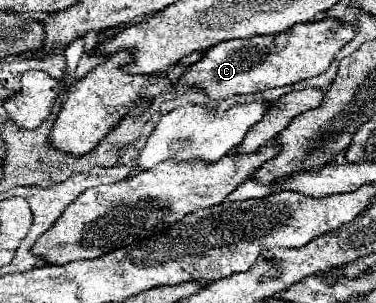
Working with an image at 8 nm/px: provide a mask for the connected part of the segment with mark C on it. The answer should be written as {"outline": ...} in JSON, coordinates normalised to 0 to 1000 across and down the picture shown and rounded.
{"outline":[[[846,66],[819,79],[777,86],[771,99],[755,99],[750,112],[718,112],[718,125],[665,125],[665,139],[590,139],[585,152],[564,152],[521,211],[511,211],[495,244],[479,251],[479,277],[521,284],[537,297],[559,330],[601,330],[628,310],[681,310],[713,290],[766,284],[803,264],[819,264],[830,251],[856,244],[878,205],[888,198],[888,178],[941,125],[941,73],[915,79],[904,66]]]}

